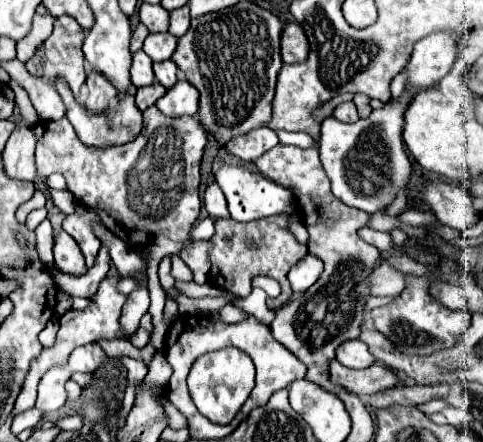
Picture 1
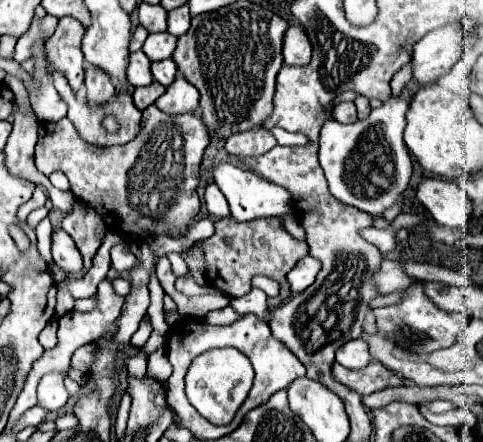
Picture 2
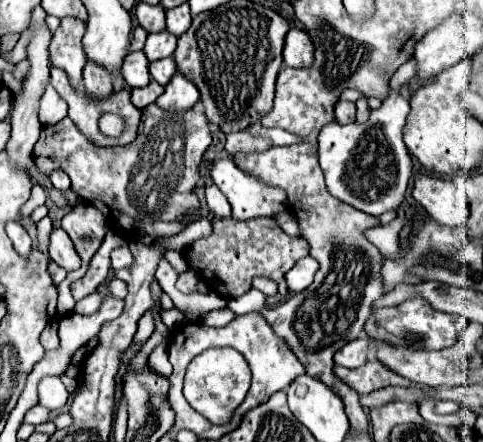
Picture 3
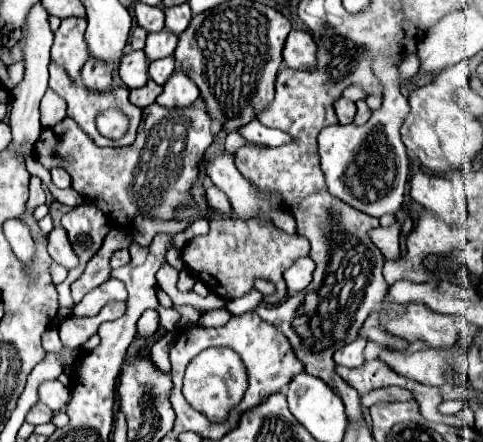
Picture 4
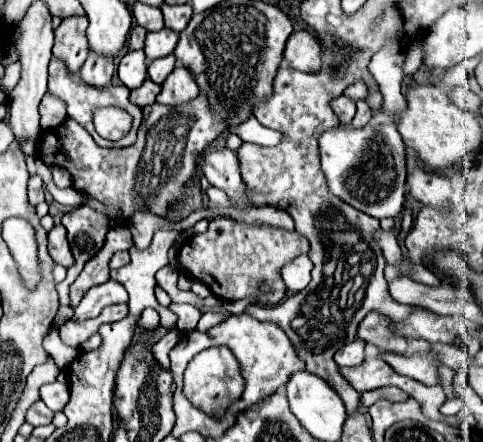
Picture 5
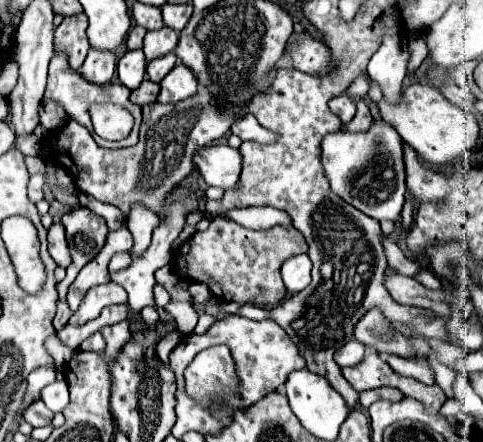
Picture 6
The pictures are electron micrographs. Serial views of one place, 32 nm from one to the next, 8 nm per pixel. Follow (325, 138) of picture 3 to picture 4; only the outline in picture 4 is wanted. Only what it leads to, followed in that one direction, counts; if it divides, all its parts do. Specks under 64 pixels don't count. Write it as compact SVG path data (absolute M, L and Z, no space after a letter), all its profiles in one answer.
M378 56L372 62L372 72L384 88L382 108L372 112L372 118L364 126L336 124L324 128L318 136L318 144L322 172L330 194L368 216L382 218L384 214L396 214L398 206L404 202L410 162L400 138L400 124L408 114L408 100L400 94L400 70L392 58Z

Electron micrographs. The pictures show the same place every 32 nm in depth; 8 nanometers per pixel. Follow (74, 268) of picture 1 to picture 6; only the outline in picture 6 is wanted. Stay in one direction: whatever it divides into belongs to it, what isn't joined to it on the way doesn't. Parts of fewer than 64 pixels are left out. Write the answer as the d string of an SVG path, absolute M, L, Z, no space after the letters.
M54 222L48 228L48 252L54 258L54 262L62 268L66 268L70 264L70 252L68 252L68 244L64 238L64 226L60 222Z

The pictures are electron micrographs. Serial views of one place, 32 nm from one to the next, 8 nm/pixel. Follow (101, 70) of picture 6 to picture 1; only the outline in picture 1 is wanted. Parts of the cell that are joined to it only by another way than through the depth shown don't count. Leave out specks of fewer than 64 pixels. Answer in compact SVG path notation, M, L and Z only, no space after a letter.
M88 70L86 88L88 88L88 96L86 96L86 102L84 104L92 112L104 112L104 110L108 110L108 106L118 96L118 92L110 84L110 80L106 80L104 74L94 72L94 70Z

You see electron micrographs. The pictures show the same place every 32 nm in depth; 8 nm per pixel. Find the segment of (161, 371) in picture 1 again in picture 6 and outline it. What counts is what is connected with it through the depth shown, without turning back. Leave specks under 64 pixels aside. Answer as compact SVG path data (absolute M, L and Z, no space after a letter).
M178 330L166 334L166 336L160 340L160 344L156 346L158 358L160 358L162 362L168 362L168 354L172 352L172 348L174 348L178 342L180 342L180 332L178 332Z

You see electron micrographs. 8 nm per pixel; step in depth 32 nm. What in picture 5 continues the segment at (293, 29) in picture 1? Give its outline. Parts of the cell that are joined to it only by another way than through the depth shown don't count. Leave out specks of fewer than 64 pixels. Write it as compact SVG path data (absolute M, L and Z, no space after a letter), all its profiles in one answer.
M306 30L294 32L284 50L284 58L288 60L290 68L300 72L320 72L322 68L322 44Z

